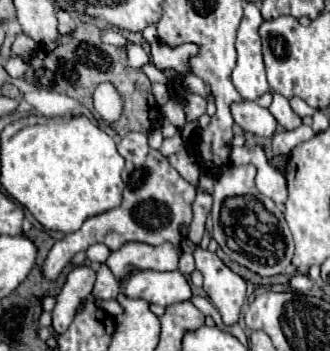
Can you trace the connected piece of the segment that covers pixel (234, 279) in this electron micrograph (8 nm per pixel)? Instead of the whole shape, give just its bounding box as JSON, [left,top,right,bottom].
[194,250,246,324]

